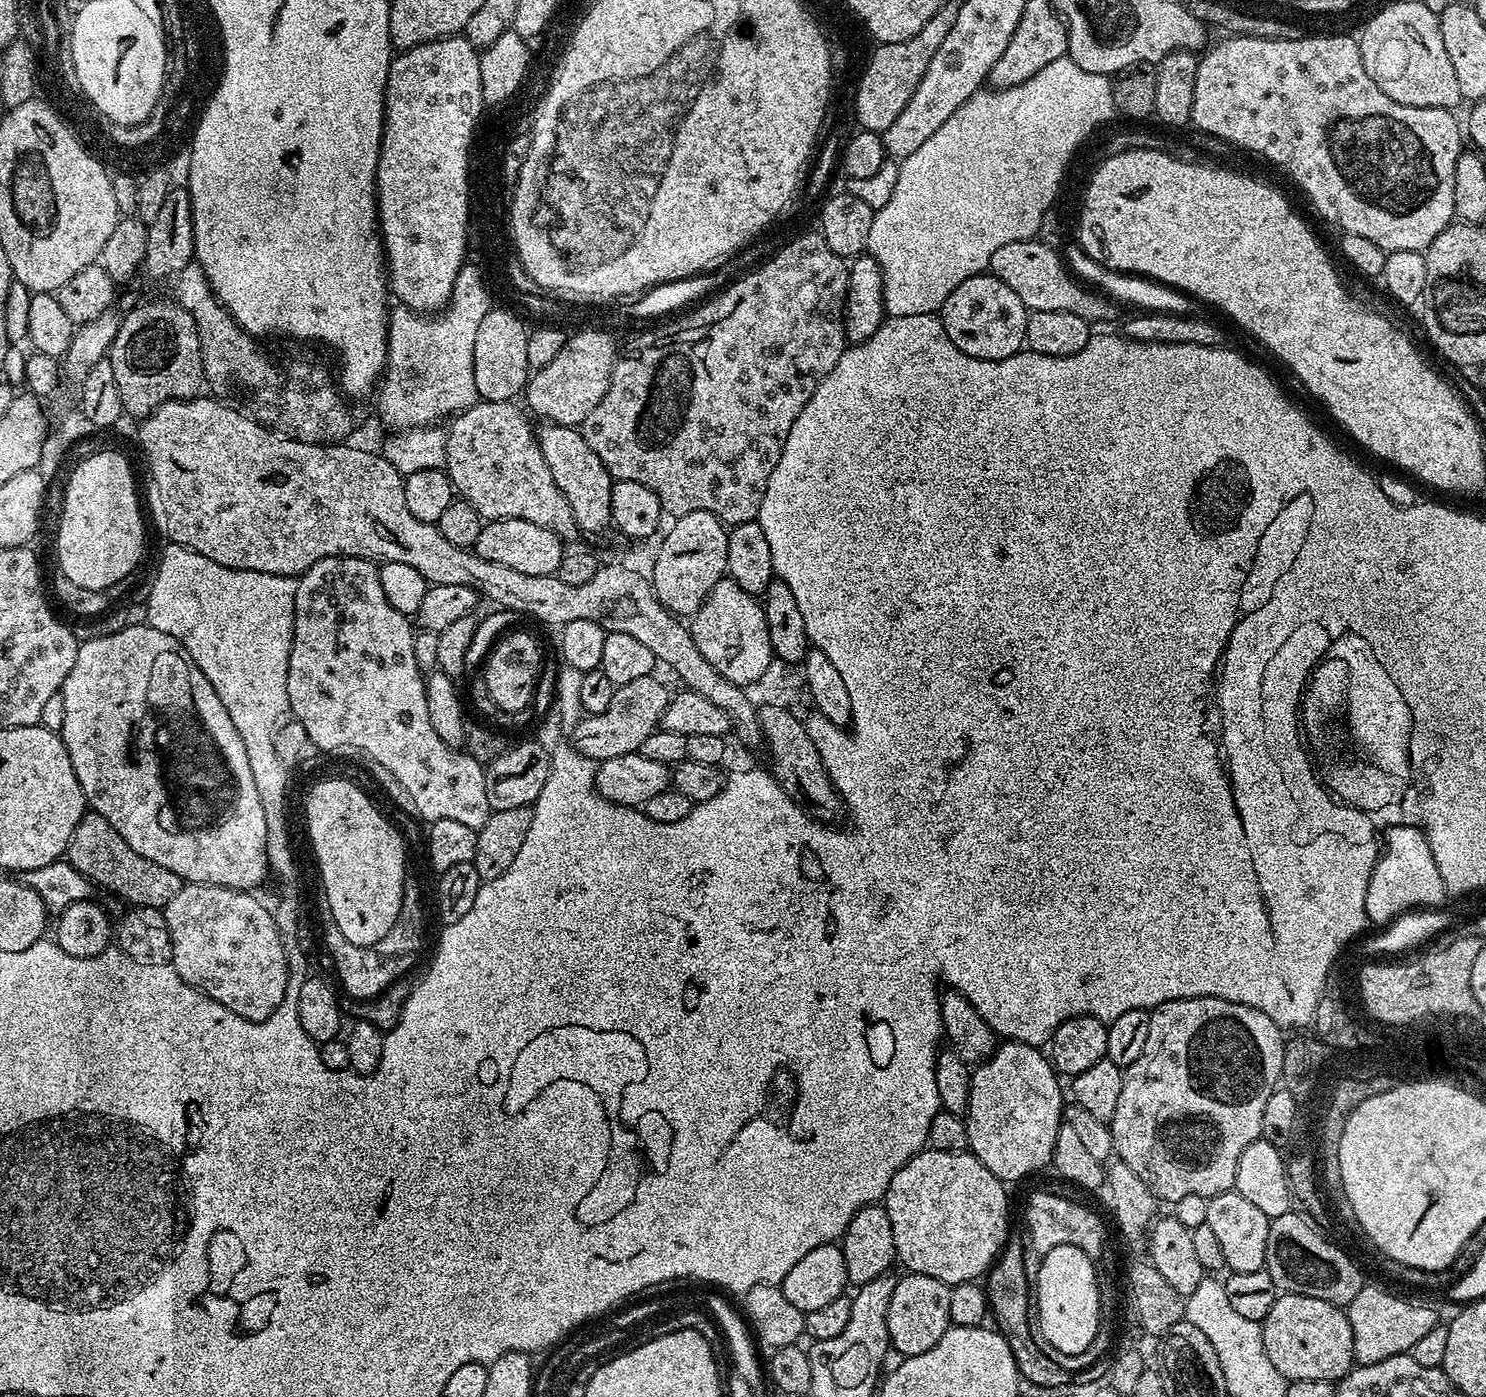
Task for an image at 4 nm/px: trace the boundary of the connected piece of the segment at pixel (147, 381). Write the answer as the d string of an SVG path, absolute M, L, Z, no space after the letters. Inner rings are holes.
M152 300L149 304L138 305L133 312L122 316L120 329L112 347L108 349L106 359L110 366L114 366L114 382L118 382L118 394L129 417L132 415L136 416L135 418L143 418L168 400L192 400L205 391L200 333L196 331L192 313L172 302L163 304L160 300Z

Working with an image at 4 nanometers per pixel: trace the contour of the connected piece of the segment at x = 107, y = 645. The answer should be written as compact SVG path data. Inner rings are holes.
M147 623L135 624L109 636L99 636L93 640L85 640L78 650L78 658L74 658L74 670L70 670L62 691L64 693L64 705L66 706L66 722L62 726L60 735L64 737L64 745L70 754L70 762L74 762L74 774L78 774L78 782L82 786L82 794L87 807L93 812L102 814L102 818L106 818L106 822L110 822L110 826L114 826L114 830L118 830L118 834L122 834L122 838L126 838L126 842L130 842L130 846L134 846L134 850L138 850L138 854L142 854L142 858L150 858L150 862L158 862L158 866L166 866L166 870L174 870L174 874L178 874L181 882L189 884L213 884L214 886L237 888L240 892L247 892L256 890L256 887L264 879L269 879L270 869L268 855L266 854L266 818L262 814L262 801L258 798L258 790L254 787L254 774L250 774L250 758L246 758L246 746L242 746L242 738L238 738L238 730L234 730L234 722L230 722L226 718L216 720L215 714L208 709L208 704L219 705L218 694L214 690L214 686L210 686L210 682L206 682L206 674L202 674L202 670L198 670L198 666L192 661L190 654L186 654L186 650L178 641L170 638L170 634L162 634L162 630L154 630L148 627ZM188 720L200 721L192 728L192 724Z

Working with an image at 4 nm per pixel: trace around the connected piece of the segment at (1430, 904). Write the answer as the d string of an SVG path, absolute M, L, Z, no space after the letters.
M1417 825L1385 829L1382 849L1367 884L1367 921L1386 926L1399 915L1412 909L1439 909L1448 895L1448 882L1442 876L1438 858L1430 850L1423 829Z

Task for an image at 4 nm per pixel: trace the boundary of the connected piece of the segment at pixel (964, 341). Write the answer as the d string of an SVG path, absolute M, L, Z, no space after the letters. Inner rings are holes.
M979 274L966 278L946 298L938 315L944 321L946 334L950 334L950 342L962 350L962 354L970 354L970 358L983 360L1001 360L1010 358L1025 347L1026 322L1029 309L1025 308L1022 298L991 274Z

